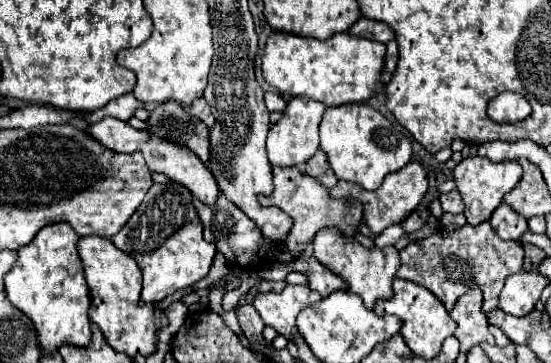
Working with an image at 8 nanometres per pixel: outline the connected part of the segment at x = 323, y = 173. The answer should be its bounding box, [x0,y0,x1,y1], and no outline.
[305,151,337,189]

